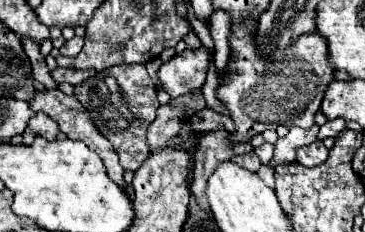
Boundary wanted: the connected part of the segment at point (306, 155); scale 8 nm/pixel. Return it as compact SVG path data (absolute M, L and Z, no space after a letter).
M315 141L315 143L299 149L299 153L297 153L297 161L303 167L317 167L317 165L325 163L327 157L329 157L329 151L321 141Z

